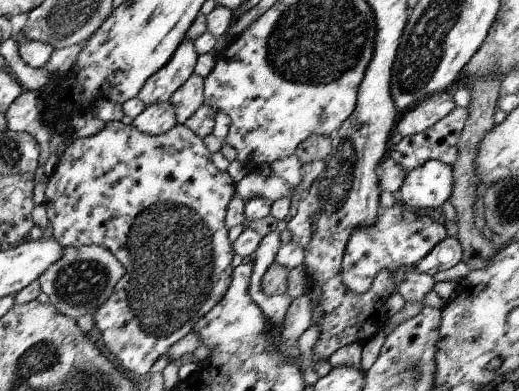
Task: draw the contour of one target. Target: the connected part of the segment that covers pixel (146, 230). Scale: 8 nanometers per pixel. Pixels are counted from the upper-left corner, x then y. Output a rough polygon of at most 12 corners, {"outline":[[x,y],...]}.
{"outline":[[184,124],[73,139],[43,205],[125,267],[137,375],[228,292],[236,183]]}

